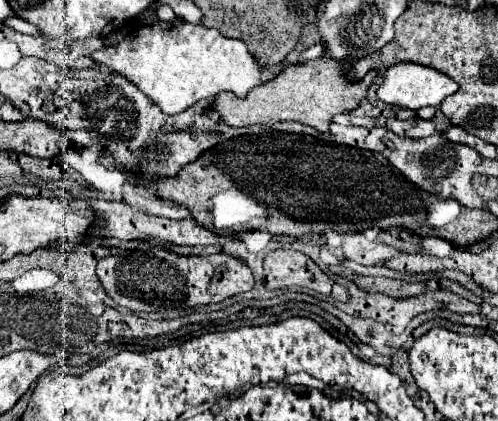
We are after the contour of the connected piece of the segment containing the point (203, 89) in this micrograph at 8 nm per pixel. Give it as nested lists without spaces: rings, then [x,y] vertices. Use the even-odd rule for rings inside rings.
[[[174,19],[170,23],[152,23],[134,33],[130,33],[122,43],[114,47],[104,47],[102,51],[94,51],[92,59],[110,67],[114,73],[126,77],[134,83],[150,101],[154,101],[164,113],[178,115],[196,105],[202,99],[216,99],[224,91],[232,91],[236,97],[246,97],[246,93],[258,85],[262,85],[262,67],[254,55],[246,49],[242,41],[228,39],[220,35],[216,29],[208,29],[204,25],[192,25],[182,19]]]

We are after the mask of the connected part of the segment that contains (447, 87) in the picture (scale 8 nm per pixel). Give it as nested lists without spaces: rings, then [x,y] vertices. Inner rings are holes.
[[[402,61],[402,63],[396,63],[396,65],[386,69],[382,85],[378,87],[376,93],[378,93],[378,99],[388,103],[388,105],[398,105],[398,107],[404,107],[404,109],[416,109],[418,111],[426,105],[438,107],[448,95],[454,95],[456,91],[458,91],[458,85],[448,75],[444,75],[440,71],[434,71],[432,67]]]

